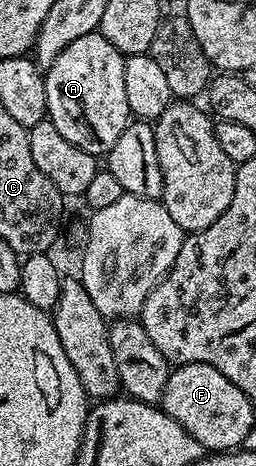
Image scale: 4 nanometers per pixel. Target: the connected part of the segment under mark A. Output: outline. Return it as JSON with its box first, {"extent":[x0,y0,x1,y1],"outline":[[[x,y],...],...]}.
{"extent":[44,31,131,155],"outline":[[[94,31],[75,39],[62,51],[59,59],[44,70],[47,91],[47,119],[59,127],[63,139],[71,139],[75,147],[94,155],[108,155],[115,147],[115,139],[123,135],[129,126],[131,114],[127,107],[127,94],[123,88],[123,63],[125,57],[99,31]]]}

